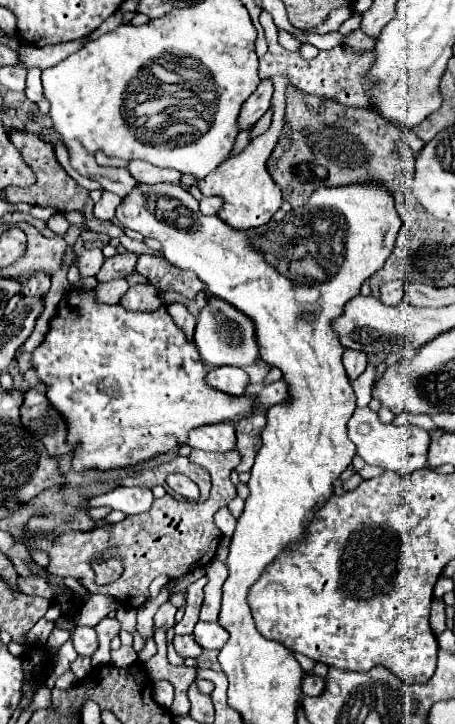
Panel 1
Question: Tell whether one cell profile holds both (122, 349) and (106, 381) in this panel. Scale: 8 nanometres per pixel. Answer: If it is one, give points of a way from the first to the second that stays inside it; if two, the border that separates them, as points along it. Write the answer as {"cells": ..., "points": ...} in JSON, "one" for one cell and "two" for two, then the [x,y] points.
{"cells":"one","points":[[107,381]]}

